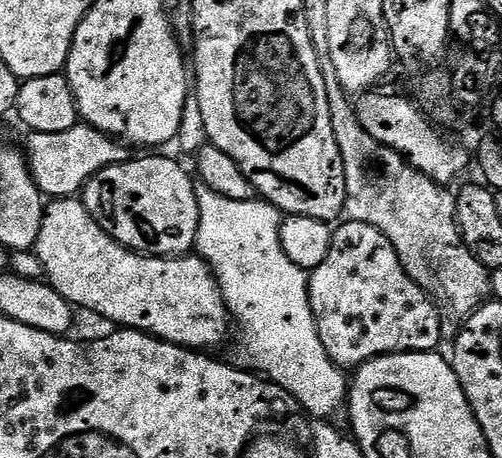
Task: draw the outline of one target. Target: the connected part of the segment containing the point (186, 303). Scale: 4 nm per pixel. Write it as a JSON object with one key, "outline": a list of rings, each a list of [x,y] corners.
{"outline":[[[70,197],[68,199],[53,199],[45,208],[45,216],[42,219],[42,228],[39,229],[39,237],[35,246],[39,261],[43,261],[43,269],[45,270],[44,278],[49,286],[54,287],[67,302],[73,304],[74,308],[85,311],[94,311],[97,315],[102,315],[105,319],[110,319],[113,325],[121,329],[130,331],[146,331],[149,335],[154,335],[156,339],[162,339],[168,343],[174,343],[180,347],[188,347],[190,349],[213,349],[209,347],[217,347],[229,335],[229,327],[231,331],[231,316],[229,310],[225,308],[225,302],[221,296],[219,285],[215,281],[215,277],[211,273],[211,269],[205,263],[205,260],[196,253],[190,253],[180,257],[150,257],[147,255],[138,255],[135,251],[130,251],[128,247],[122,247],[120,243],[109,236],[107,232],[100,227],[95,221],[95,217],[91,217],[91,213],[85,208],[84,202],[80,198]]]}

